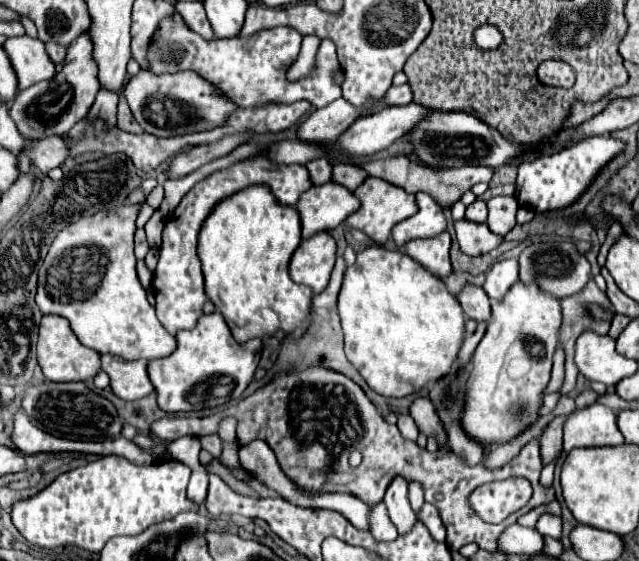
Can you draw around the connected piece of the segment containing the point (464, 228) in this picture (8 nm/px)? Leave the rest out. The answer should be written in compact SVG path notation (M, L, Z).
M455 221L455 233L457 241L463 253L467 255L483 255L491 249L499 247L505 239L497 233L493 233L487 223L473 223L473 221Z

